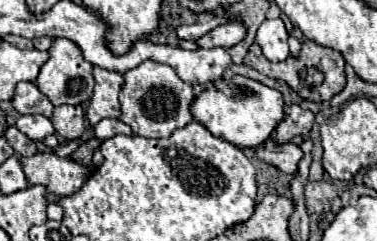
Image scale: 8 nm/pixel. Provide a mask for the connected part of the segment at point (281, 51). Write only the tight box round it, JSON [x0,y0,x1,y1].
[255,19,289,63]

